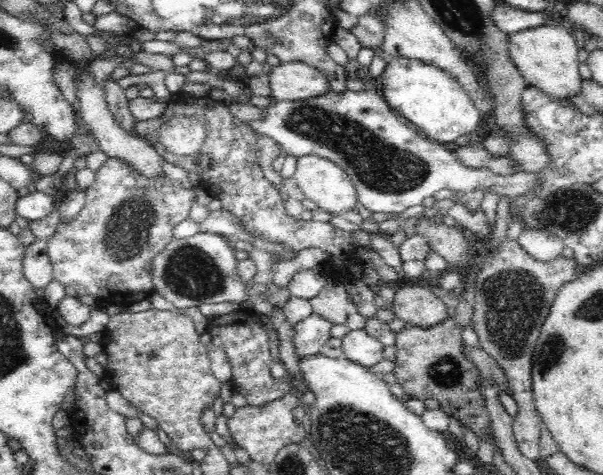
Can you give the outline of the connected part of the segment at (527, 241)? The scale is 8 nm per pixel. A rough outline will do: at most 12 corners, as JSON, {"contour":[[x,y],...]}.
{"contour":[[523,230],[517,242],[542,263],[561,256],[563,241],[544,230]]}

